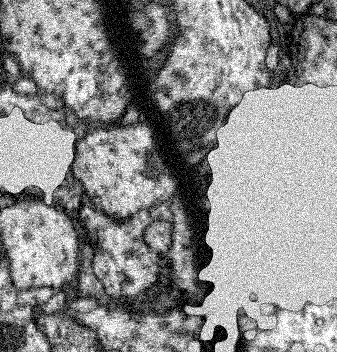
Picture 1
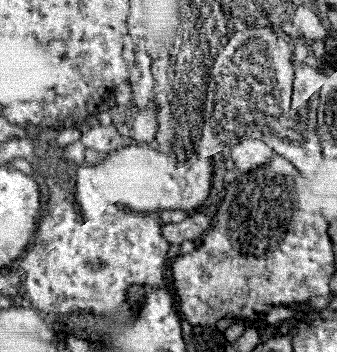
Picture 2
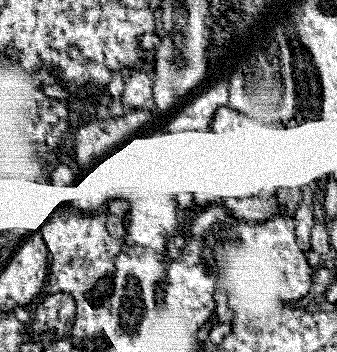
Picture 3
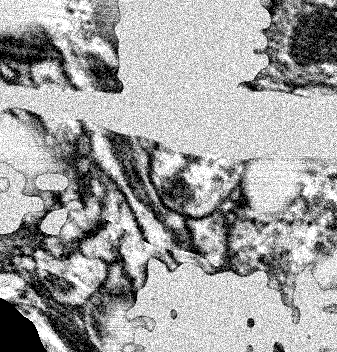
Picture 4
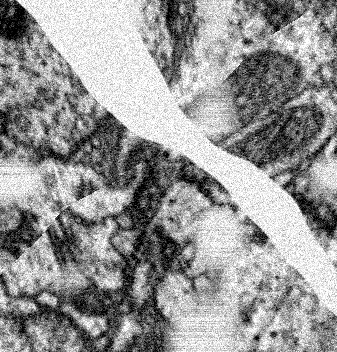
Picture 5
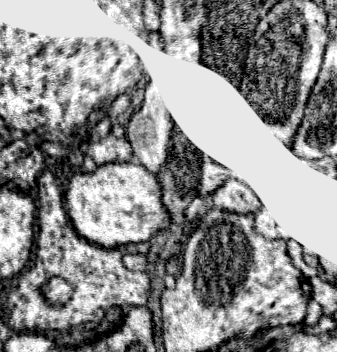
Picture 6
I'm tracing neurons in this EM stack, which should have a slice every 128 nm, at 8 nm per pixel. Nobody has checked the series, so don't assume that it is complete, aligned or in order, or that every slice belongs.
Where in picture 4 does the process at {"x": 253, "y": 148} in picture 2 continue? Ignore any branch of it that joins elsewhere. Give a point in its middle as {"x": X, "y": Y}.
{"x": 78, "y": 275}

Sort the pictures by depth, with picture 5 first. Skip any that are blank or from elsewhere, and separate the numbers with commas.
5, 1, 4, 3, 6, 2

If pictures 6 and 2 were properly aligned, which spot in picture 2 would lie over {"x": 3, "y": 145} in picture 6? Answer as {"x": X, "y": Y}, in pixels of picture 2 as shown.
{"x": 2, "y": 135}

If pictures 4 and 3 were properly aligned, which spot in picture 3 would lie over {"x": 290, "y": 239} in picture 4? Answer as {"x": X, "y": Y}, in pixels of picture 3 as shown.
{"x": 95, "y": 18}

